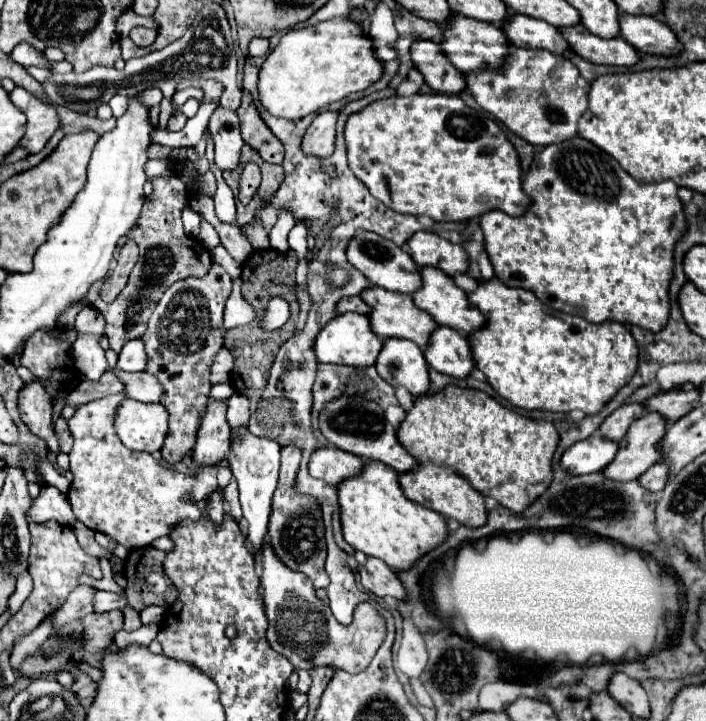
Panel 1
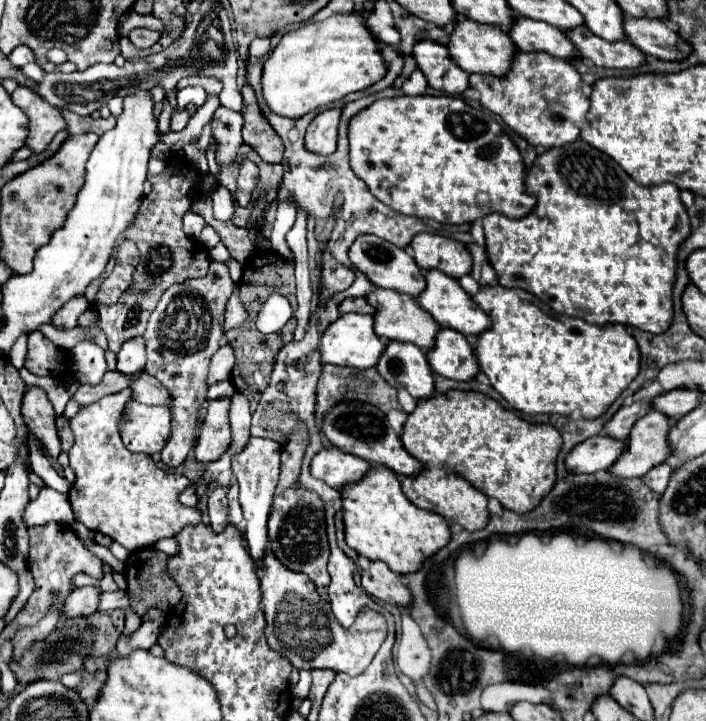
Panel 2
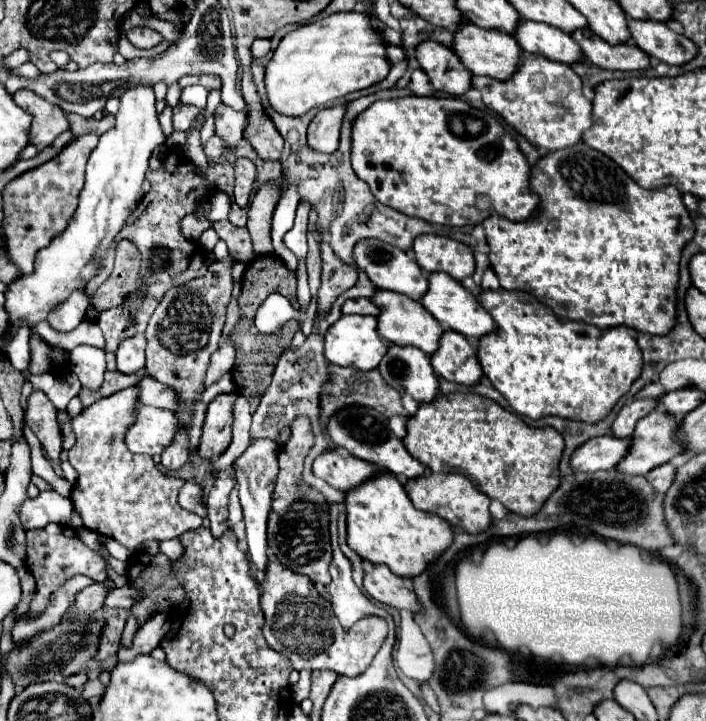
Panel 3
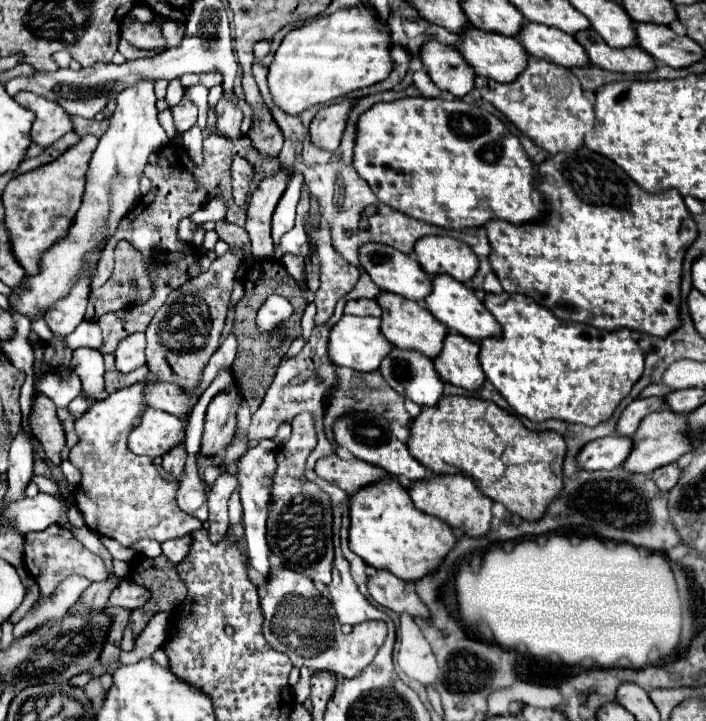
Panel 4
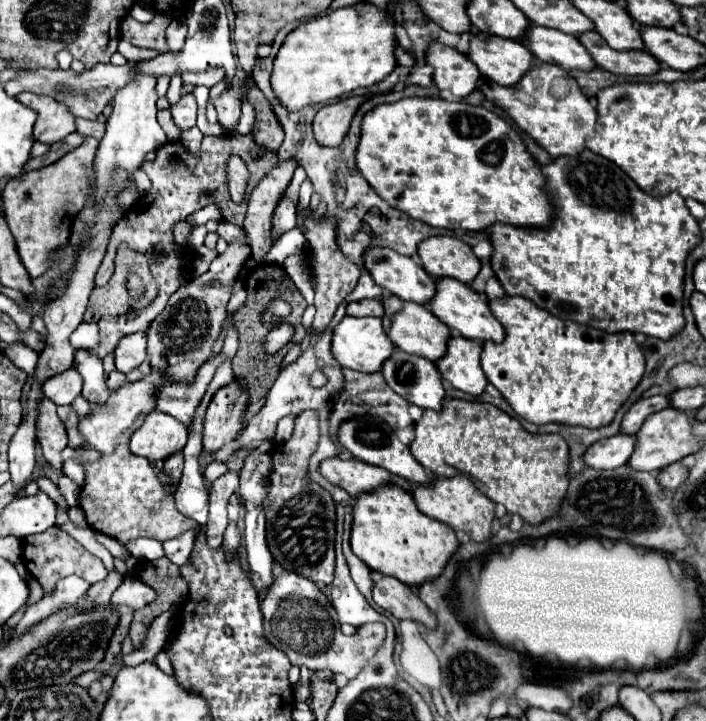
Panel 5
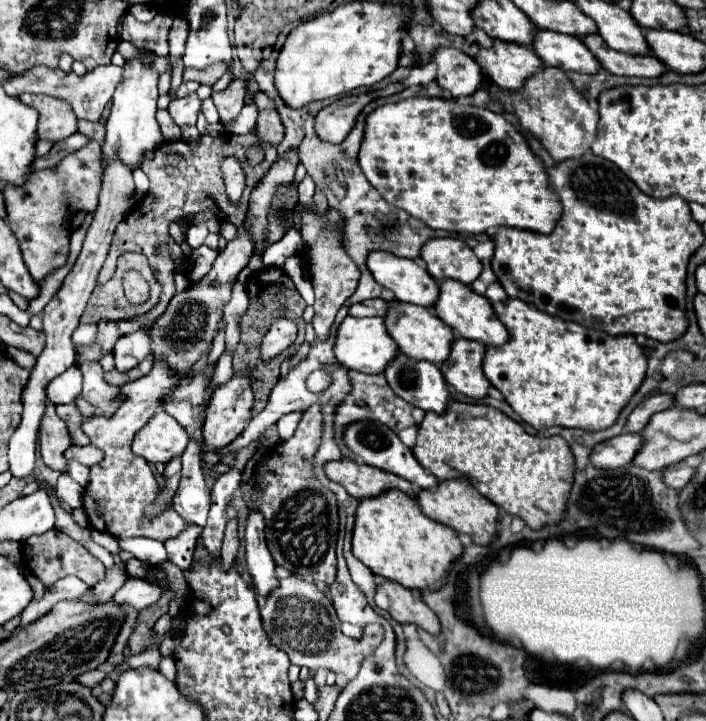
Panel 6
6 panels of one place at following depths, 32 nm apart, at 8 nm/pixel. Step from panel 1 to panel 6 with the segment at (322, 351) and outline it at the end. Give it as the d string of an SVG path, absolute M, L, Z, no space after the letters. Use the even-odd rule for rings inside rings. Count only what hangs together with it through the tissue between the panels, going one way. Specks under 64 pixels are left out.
M346 316L344 322L338 326L334 352L336 352L336 360L340 362L340 366L344 366L348 370L358 370L358 372L364 372L364 374L380 374L380 372L384 372L386 364L396 356L398 346L388 336L382 318L352 318L352 316Z

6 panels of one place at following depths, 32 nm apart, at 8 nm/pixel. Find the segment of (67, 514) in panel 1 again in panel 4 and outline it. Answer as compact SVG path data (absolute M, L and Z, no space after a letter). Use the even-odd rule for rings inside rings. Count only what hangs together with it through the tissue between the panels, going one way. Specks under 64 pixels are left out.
M40 492L34 498L18 500L10 506L8 516L14 520L14 526L22 532L38 532L56 524L60 516L66 516L70 510L70 502L60 496Z

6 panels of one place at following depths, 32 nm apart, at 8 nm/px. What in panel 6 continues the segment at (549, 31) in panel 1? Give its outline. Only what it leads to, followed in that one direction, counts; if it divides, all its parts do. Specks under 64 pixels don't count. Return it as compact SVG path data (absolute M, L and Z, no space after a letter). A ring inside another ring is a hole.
M536 28L532 50L546 66L556 66L564 72L576 70L594 74L600 70L594 54L576 36L568 36L562 32L544 32L544 28Z

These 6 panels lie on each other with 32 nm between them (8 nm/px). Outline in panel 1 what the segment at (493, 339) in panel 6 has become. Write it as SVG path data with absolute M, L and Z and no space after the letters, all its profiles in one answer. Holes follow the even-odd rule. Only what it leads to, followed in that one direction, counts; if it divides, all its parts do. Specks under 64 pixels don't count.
M420 268L420 276L422 276L422 286L420 290L412 292L412 300L418 308L428 312L440 326L464 330L466 334L470 334L484 324L484 316L480 314L480 310L468 302L466 292L460 290L448 274L440 272L438 268Z

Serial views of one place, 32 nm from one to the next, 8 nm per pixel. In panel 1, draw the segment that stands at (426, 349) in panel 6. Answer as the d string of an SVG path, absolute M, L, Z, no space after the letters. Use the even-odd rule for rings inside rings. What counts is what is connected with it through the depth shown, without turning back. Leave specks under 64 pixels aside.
M374 286L374 288L366 288L366 292L360 294L360 298L370 306L368 318L372 320L372 332L376 332L376 336L380 336L380 338L408 338L408 340L416 342L420 348L424 348L430 332L436 328L436 322L432 320L432 316L428 316L428 312L422 312L420 308L416 308L410 294L390 292L386 288Z

